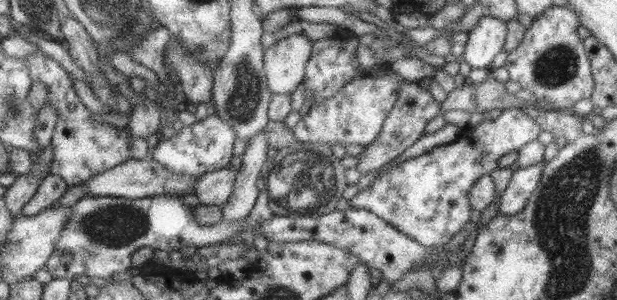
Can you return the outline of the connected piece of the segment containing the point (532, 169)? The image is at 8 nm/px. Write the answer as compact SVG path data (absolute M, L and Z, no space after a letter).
M543 163L518 167L512 172L508 185L502 191L498 202L498 214L512 215L518 213L530 194L535 190L541 178Z

